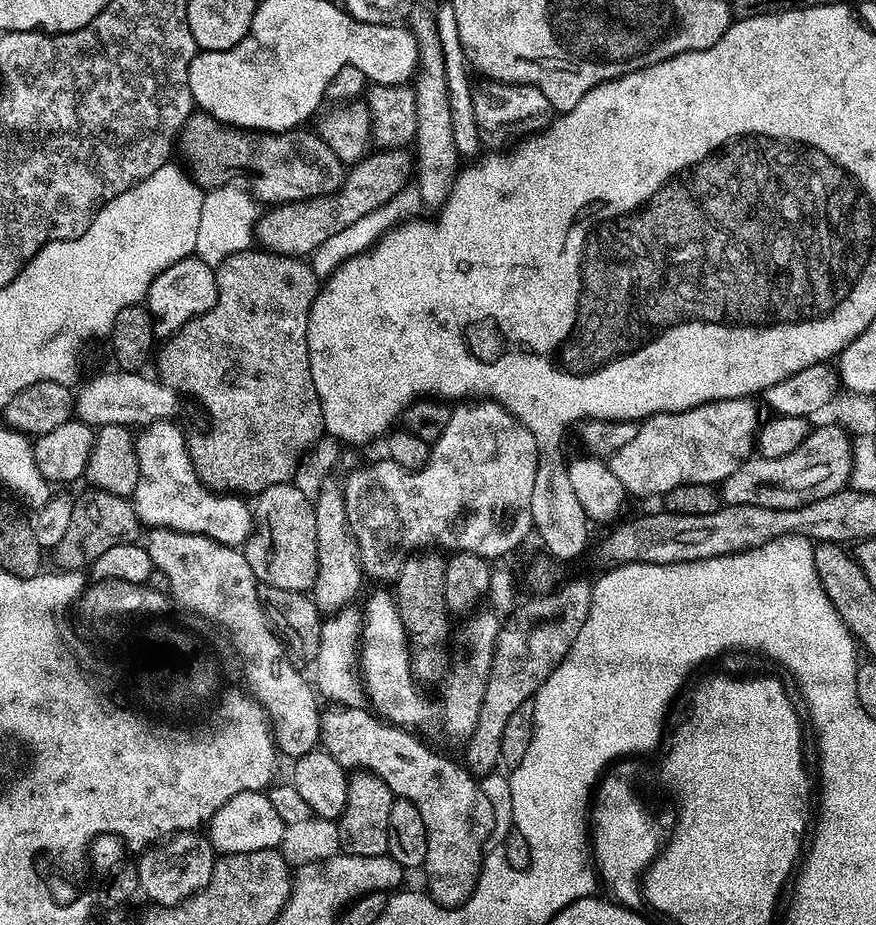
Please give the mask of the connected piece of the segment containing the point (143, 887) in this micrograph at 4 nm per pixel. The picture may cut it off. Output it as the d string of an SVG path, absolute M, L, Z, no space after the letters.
M199 831L178 832L151 846L145 847L136 860L140 892L148 895L153 905L169 908L181 904L210 882L218 853L212 841Z

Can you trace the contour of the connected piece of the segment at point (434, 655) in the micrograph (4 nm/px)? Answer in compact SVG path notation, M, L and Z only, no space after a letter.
M412 554L401 563L400 572L394 581L394 599L398 614L401 616L402 626L405 628L407 641L411 651L411 670L417 681L445 679L444 671L448 668L448 652L444 643L448 640L448 620L450 613L446 606L446 566L447 559L443 555Z

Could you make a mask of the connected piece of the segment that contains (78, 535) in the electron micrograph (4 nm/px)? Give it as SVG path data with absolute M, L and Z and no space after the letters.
M87 490L73 503L70 514L70 526L66 526L66 534L62 534L62 542L54 549L55 567L60 570L80 570L91 566L94 561L106 554L110 546L135 544L141 539L142 525L136 517L136 509L131 499L115 496L109 492Z

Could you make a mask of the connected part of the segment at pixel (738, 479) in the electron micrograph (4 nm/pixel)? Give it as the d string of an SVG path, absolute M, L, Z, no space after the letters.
M837 425L813 427L805 441L785 457L768 458L757 455L746 460L734 474L722 481L722 500L724 504L738 506L770 506L771 508L800 508L810 502L818 502L830 494L841 491L849 483L852 468L852 441L847 432Z

